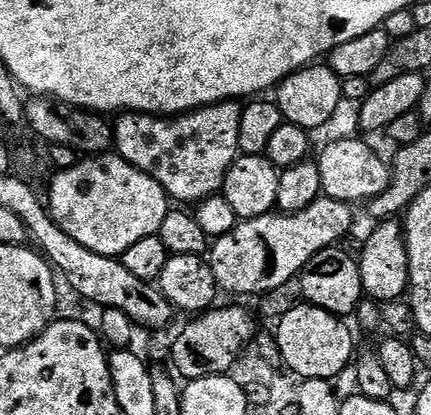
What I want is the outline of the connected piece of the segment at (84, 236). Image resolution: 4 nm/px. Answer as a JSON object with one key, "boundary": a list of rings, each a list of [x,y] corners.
{"boundary":[[[96,154],[81,159],[73,168],[59,169],[55,175],[48,188],[48,196],[46,192],[46,203],[56,225],[66,230],[74,242],[82,242],[86,250],[94,250],[94,254],[120,257],[134,246],[134,242],[157,235],[170,211],[170,197],[165,185],[126,162],[119,154]]]}

